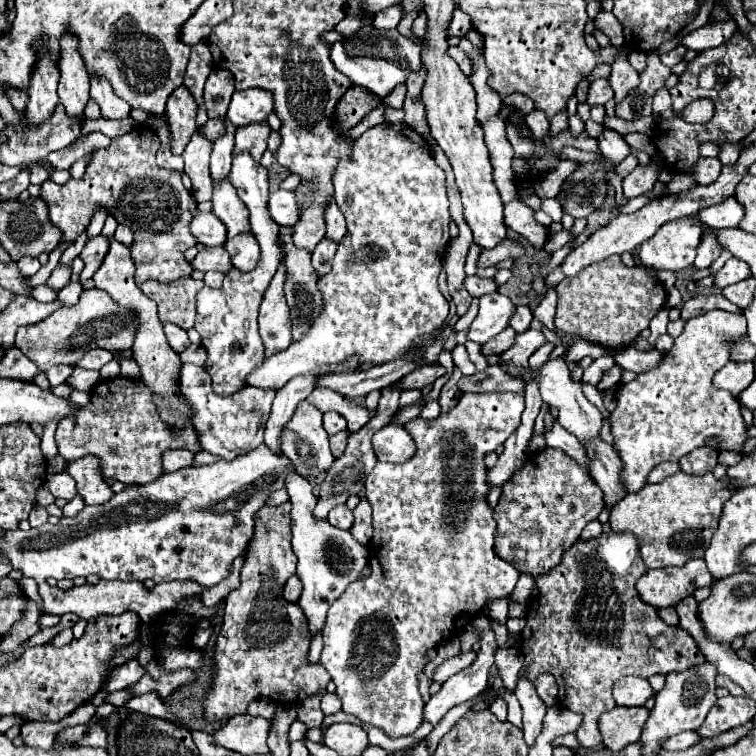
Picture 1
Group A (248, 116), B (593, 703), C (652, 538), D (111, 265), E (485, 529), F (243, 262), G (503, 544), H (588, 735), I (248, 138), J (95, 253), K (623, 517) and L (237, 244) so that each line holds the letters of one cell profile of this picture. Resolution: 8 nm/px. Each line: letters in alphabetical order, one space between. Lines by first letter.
A
B H
C K
D
E
F L
G
I
J

